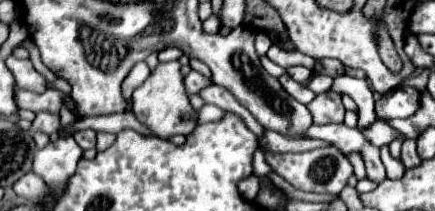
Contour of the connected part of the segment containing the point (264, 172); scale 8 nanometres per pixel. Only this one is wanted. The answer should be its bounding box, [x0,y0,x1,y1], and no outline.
[254,150,272,176]

